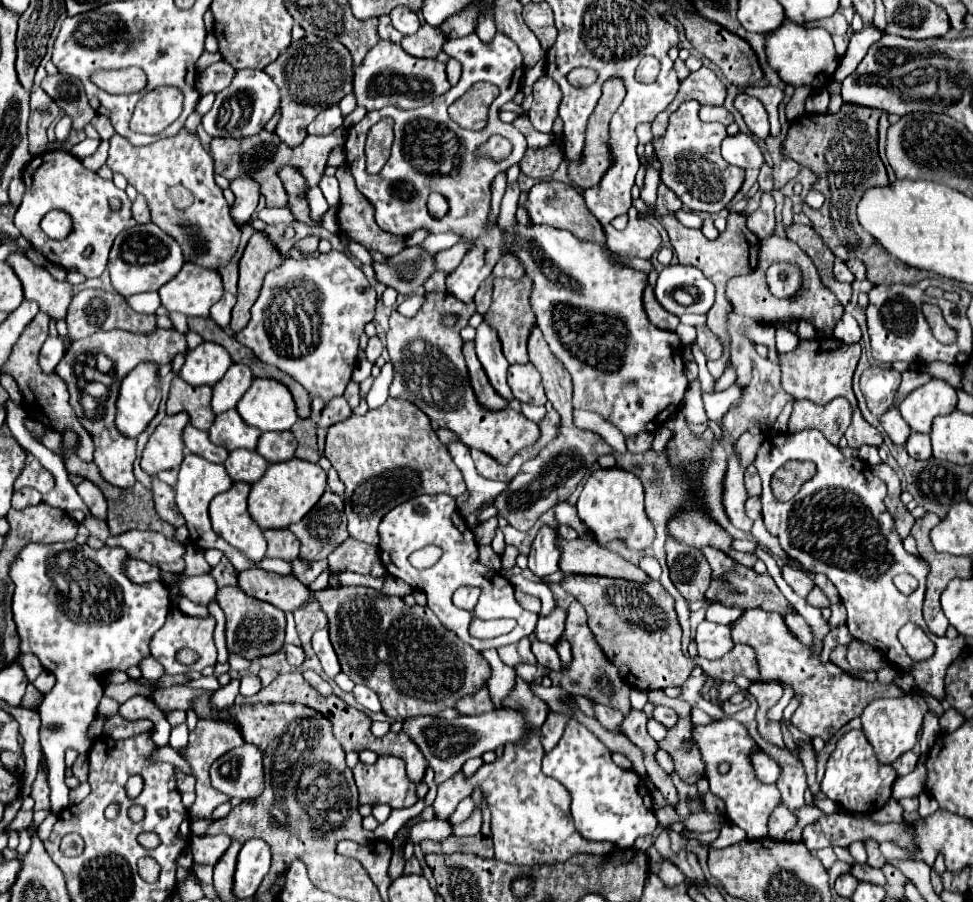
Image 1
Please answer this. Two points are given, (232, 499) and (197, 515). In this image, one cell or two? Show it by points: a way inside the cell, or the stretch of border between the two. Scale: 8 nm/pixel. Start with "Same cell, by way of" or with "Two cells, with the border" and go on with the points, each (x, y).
Two cells, with the border (234, 482), (232, 488), (229, 488), (229, 490), (222, 494), (217, 494), (211, 500), (208, 509), (213, 530), (225, 542), (230, 544)

